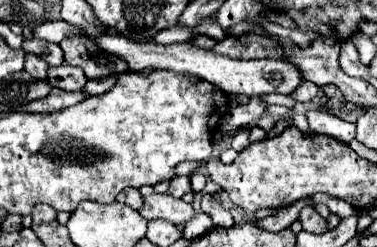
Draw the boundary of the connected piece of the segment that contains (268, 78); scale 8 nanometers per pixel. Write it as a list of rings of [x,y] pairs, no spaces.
[[[105,34],[105,38],[93,38],[101,50],[111,52],[127,62],[131,72],[141,72],[145,68],[159,68],[159,70],[173,70],[183,74],[195,74],[199,78],[205,78],[213,86],[225,90],[227,94],[245,94],[245,96],[263,96],[263,94],[293,94],[299,84],[303,82],[303,76],[299,68],[293,62],[279,62],[279,60],[233,60],[223,54],[213,54],[213,50],[203,50],[193,44],[157,44],[157,42],[129,42],[127,38],[121,38],[119,34]]]

